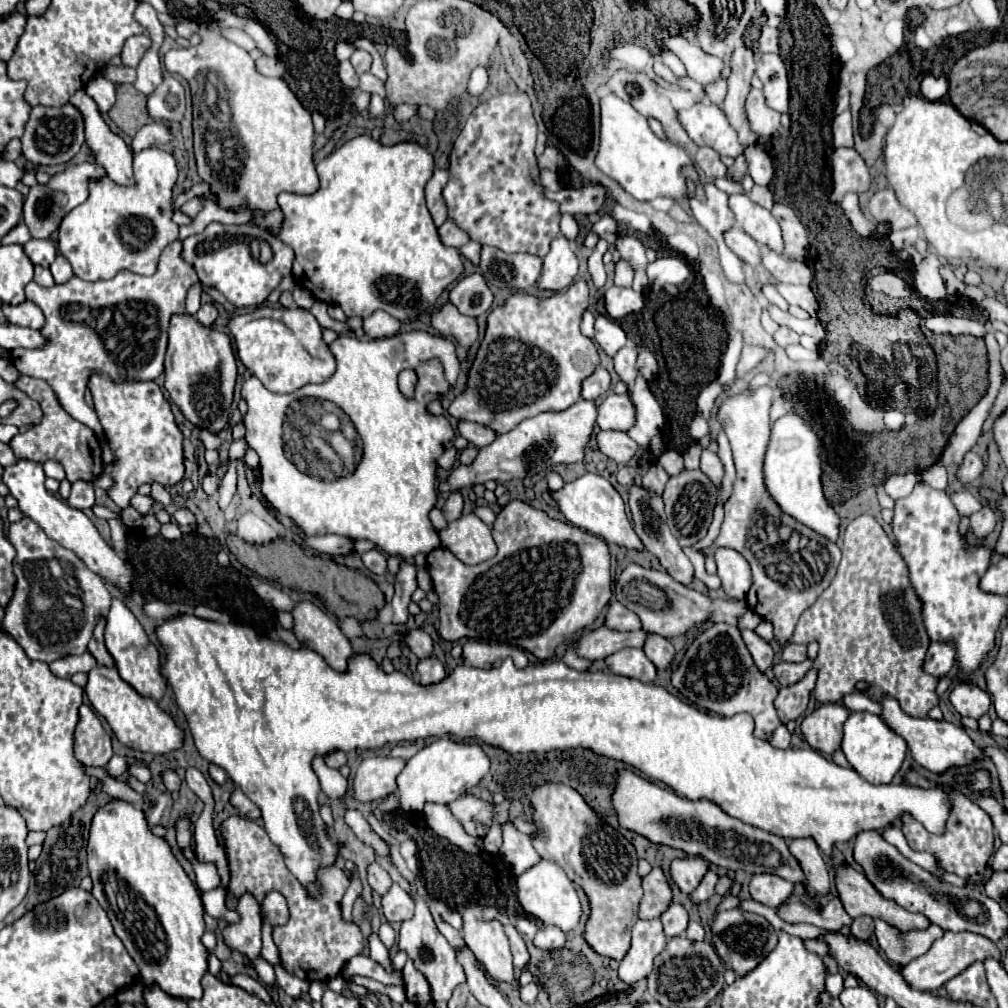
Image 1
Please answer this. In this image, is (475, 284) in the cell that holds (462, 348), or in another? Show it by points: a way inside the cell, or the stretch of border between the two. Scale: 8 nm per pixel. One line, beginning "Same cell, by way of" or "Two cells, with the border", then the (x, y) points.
Two cells, with the border (447, 300), (450, 303), (453, 303), (458, 308), (458, 311), (462, 313), (462, 315), (467, 315), (468, 317), (476, 318)

